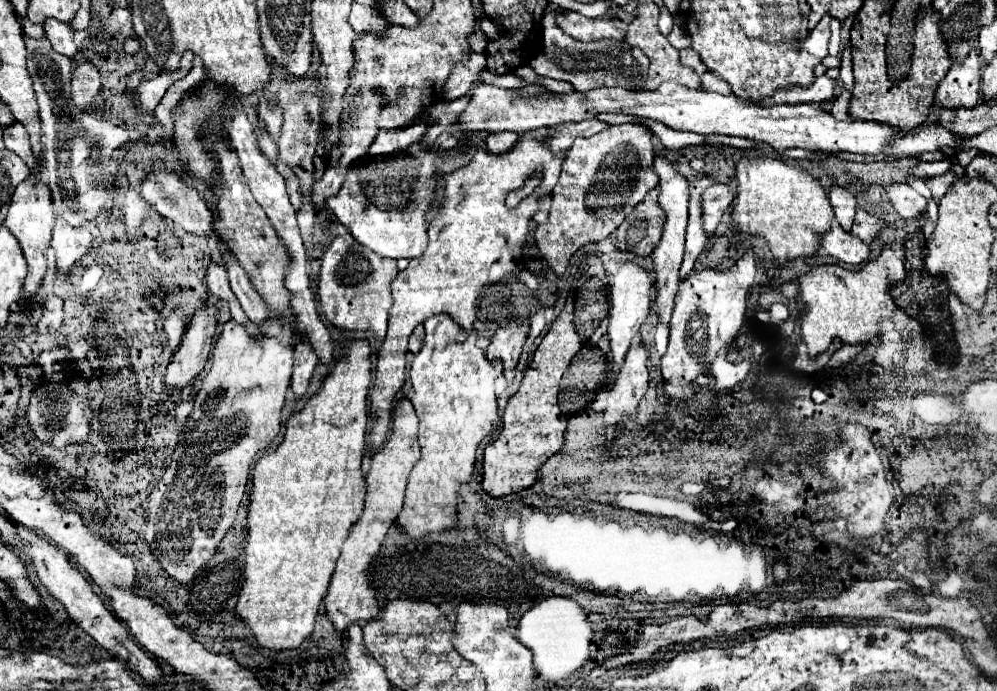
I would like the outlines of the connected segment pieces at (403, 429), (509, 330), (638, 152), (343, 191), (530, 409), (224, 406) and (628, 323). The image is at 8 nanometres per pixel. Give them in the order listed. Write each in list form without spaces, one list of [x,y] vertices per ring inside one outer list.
[[[401,397],[393,411],[393,429],[389,439],[381,445],[381,449],[375,451],[371,457],[371,465],[367,471],[367,495],[365,495],[365,507],[357,523],[351,525],[349,535],[343,543],[341,557],[337,561],[337,569],[331,579],[329,593],[323,599],[323,609],[335,623],[337,631],[345,631],[355,621],[371,621],[379,613],[379,605],[375,599],[375,591],[369,587],[365,569],[373,561],[373,557],[379,553],[381,541],[387,535],[389,527],[395,523],[403,499],[405,499],[405,485],[411,467],[419,461],[419,441],[417,441],[417,415],[413,413],[413,405],[409,399]]]
[[[529,317],[511,319],[507,325],[501,325],[497,329],[497,333],[493,335],[493,339],[491,339],[489,347],[487,347],[487,357],[489,359],[501,359],[503,361],[507,381],[513,379],[513,371],[515,371],[515,365],[517,365],[517,361],[521,357],[523,345],[527,341],[529,327],[531,327]]]
[[[641,123],[611,125],[593,137],[579,137],[573,141],[563,161],[561,177],[551,193],[549,221],[535,229],[535,247],[557,275],[565,273],[569,257],[577,249],[581,249],[585,243],[595,243],[611,235],[621,225],[621,221],[633,211],[633,207],[643,201],[647,191],[657,187],[657,173],[653,173],[653,157],[655,149],[651,143],[651,131]]]
[[[411,145],[407,151],[397,151],[393,155],[379,155],[367,161],[353,163],[347,169],[347,179],[341,185],[339,193],[329,197],[325,205],[335,213],[335,217],[349,229],[349,233],[367,249],[377,255],[385,255],[391,259],[413,259],[425,251],[427,235],[425,235],[425,211],[431,205],[435,175],[437,171],[437,155],[431,155],[423,145]]]
[[[569,293],[565,301],[565,309],[559,317],[551,323],[549,333],[541,339],[537,351],[531,357],[529,367],[525,369],[525,377],[521,387],[513,397],[509,397],[505,413],[503,413],[503,427],[495,441],[485,447],[485,461],[483,461],[483,489],[491,497],[503,497],[515,493],[519,489],[531,487],[537,481],[537,469],[557,453],[563,445],[563,433],[567,425],[567,415],[561,411],[557,403],[559,395],[559,381],[571,363],[573,355],[581,345],[581,335],[573,323],[573,293]]]
[[[229,319],[221,325],[221,335],[215,341],[211,357],[211,369],[201,381],[193,411],[187,417],[187,429],[183,431],[183,437],[171,455],[171,473],[175,473],[175,483],[185,481],[185,489],[193,493],[193,505],[185,505],[185,499],[181,501],[173,497],[177,485],[165,485],[165,475],[149,495],[149,523],[145,537],[153,547],[151,551],[155,551],[155,555],[161,559],[163,569],[181,583],[189,583],[193,575],[215,555],[221,537],[227,533],[227,529],[231,529],[233,519],[237,517],[237,509],[249,481],[249,465],[255,461],[259,451],[269,447],[281,429],[281,407],[291,381],[293,349],[297,337],[293,337],[293,329],[289,329],[289,325],[277,325],[277,321],[261,321],[255,325],[263,333],[259,339],[251,337],[245,325],[237,323],[235,319]]]
[[[623,261],[613,275],[613,287],[609,293],[611,311],[609,311],[609,339],[611,339],[611,361],[613,371],[619,371],[629,345],[635,341],[643,321],[647,319],[653,303],[653,277],[645,267],[637,267],[633,261]]]

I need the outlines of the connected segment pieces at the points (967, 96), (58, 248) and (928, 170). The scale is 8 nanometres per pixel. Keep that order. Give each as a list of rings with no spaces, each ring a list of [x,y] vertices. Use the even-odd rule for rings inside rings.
[[[971,49],[963,61],[951,57],[951,69],[937,87],[935,103],[945,109],[973,107],[979,101],[981,91],[981,55]]]
[[[57,217],[57,221],[55,221],[51,245],[55,249],[55,265],[63,271],[71,269],[73,263],[89,251],[89,249],[83,249],[87,245],[87,241],[81,239],[81,229],[65,225],[65,221],[61,221],[61,217]],[[77,245],[83,245],[83,247],[77,247]]]
[[[950,159],[933,162],[921,162],[913,168],[913,173],[918,177],[936,176],[946,173],[952,166]]]

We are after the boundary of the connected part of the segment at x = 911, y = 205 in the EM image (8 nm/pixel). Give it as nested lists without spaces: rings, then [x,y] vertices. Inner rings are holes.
[[[887,183],[883,187],[883,195],[891,201],[895,211],[907,219],[907,217],[923,217],[927,201],[919,193],[915,193],[907,183]]]

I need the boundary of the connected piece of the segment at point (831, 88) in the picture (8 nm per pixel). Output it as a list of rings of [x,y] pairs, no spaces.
[[[819,77],[811,87],[789,87],[789,89],[777,89],[773,97],[761,101],[759,105],[795,105],[795,103],[819,103],[833,99],[837,95],[837,79]]]

